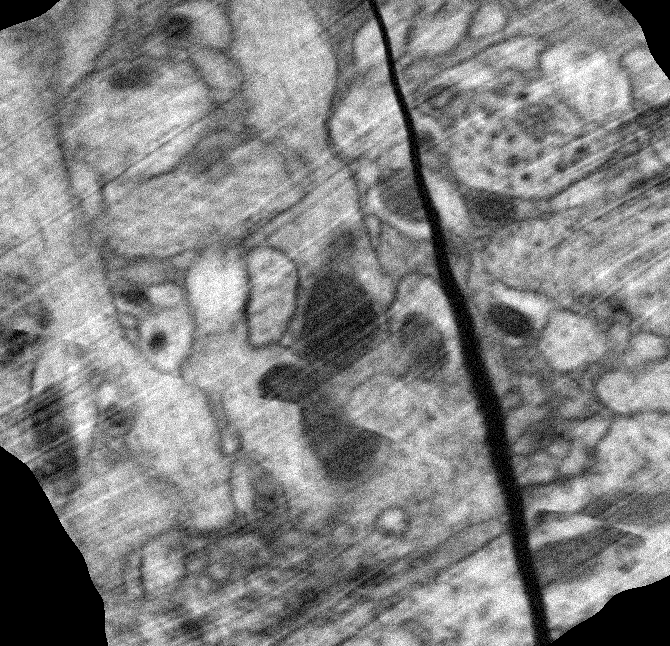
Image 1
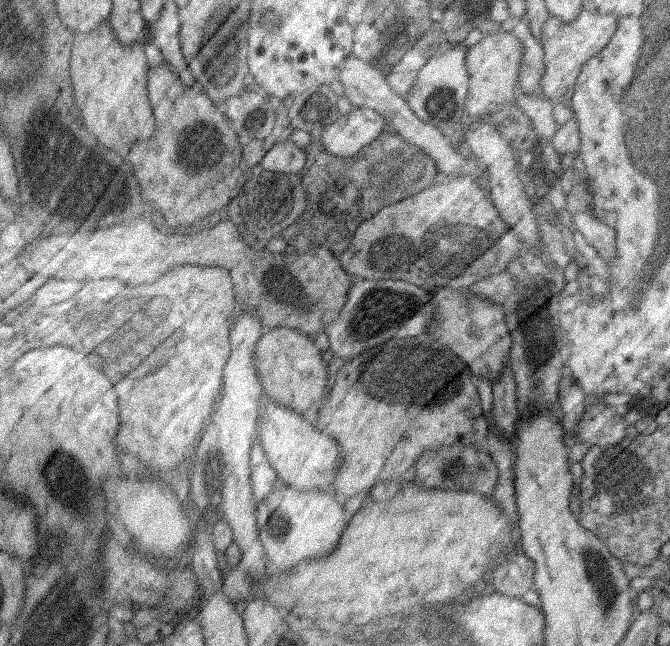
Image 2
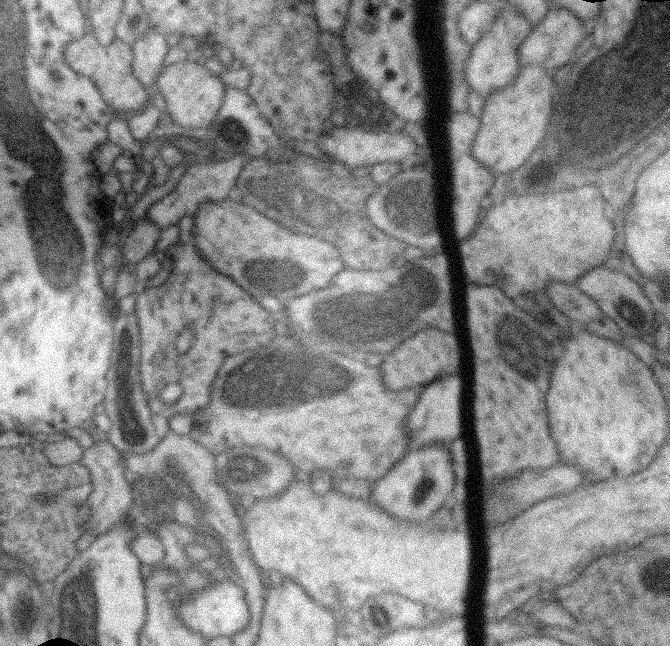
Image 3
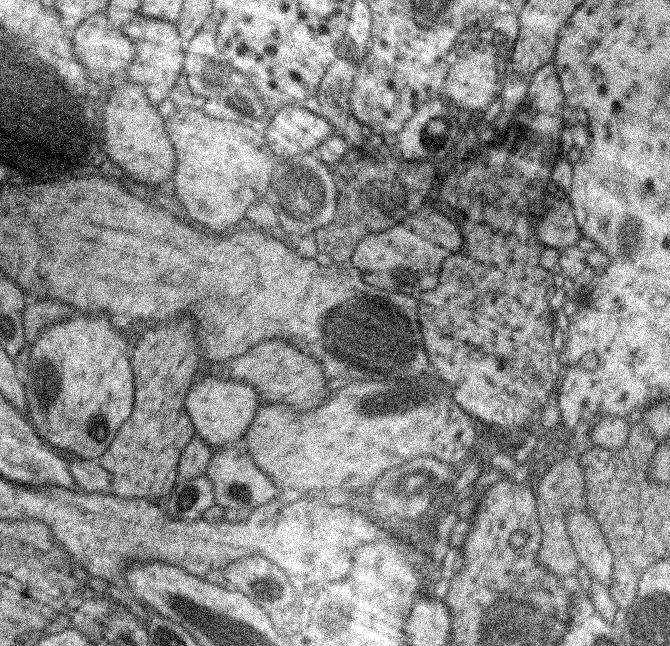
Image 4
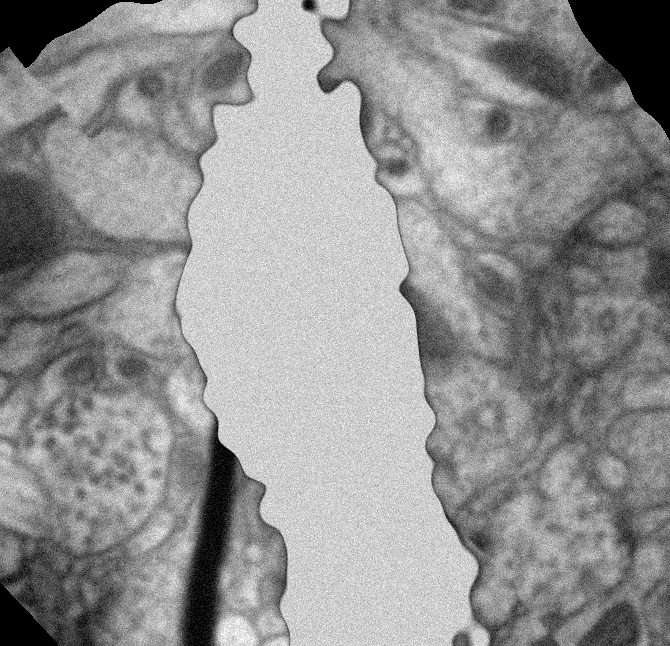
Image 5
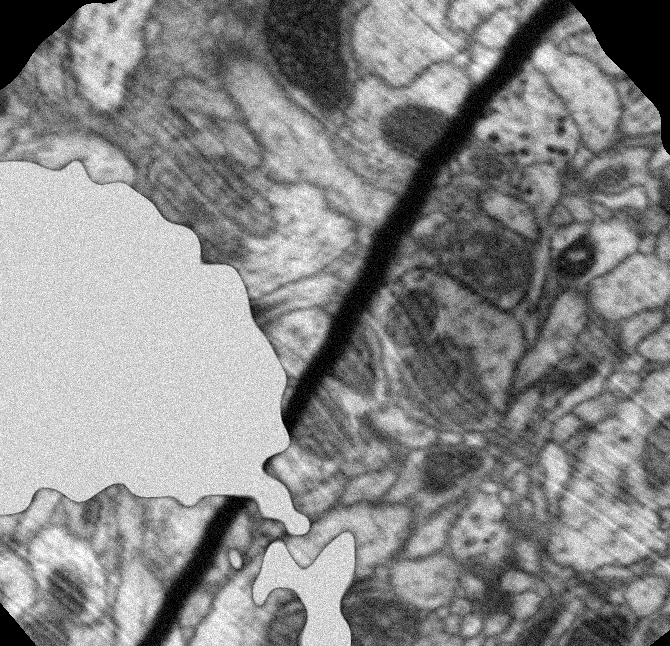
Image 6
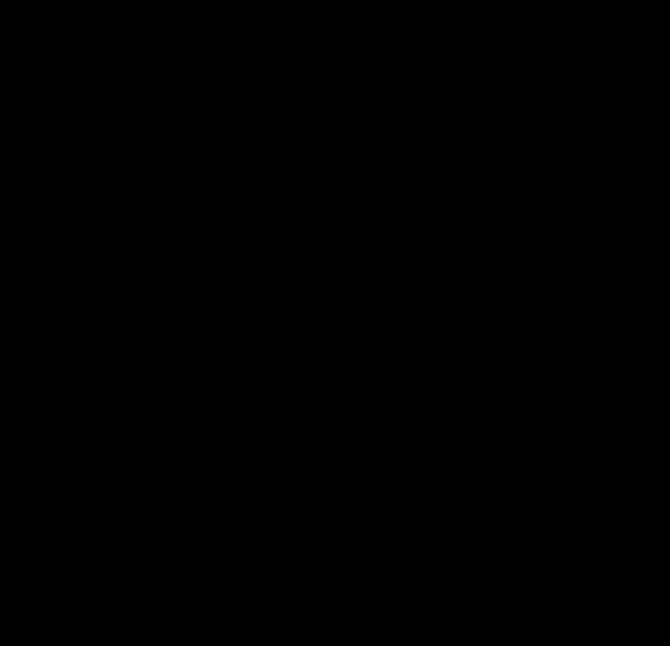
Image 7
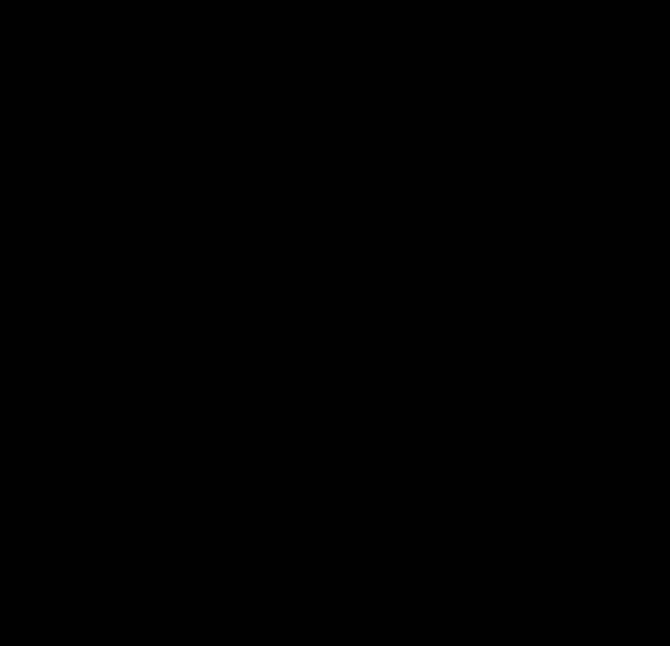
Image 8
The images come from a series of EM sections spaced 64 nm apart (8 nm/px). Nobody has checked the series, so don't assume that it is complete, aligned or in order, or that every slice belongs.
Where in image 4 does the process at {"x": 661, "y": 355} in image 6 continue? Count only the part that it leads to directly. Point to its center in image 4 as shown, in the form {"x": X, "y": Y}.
{"x": 546, "y": 13}

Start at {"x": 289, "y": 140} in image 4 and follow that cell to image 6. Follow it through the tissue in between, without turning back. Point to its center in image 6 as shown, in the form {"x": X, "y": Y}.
{"x": 513, "y": 213}

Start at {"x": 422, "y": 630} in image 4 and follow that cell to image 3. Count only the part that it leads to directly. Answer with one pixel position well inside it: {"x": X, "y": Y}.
{"x": 218, "y": 611}

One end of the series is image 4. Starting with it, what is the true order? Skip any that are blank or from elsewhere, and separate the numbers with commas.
4, 5, 1, 3, 2, 6

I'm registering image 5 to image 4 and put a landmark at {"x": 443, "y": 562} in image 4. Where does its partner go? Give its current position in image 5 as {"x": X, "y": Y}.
{"x": 568, "y": 267}

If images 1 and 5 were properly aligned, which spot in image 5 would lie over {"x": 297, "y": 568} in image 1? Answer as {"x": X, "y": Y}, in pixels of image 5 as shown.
{"x": 553, "y": 352}

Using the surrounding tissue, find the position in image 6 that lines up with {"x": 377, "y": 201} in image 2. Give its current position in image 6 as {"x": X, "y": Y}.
{"x": 458, "y": 265}

